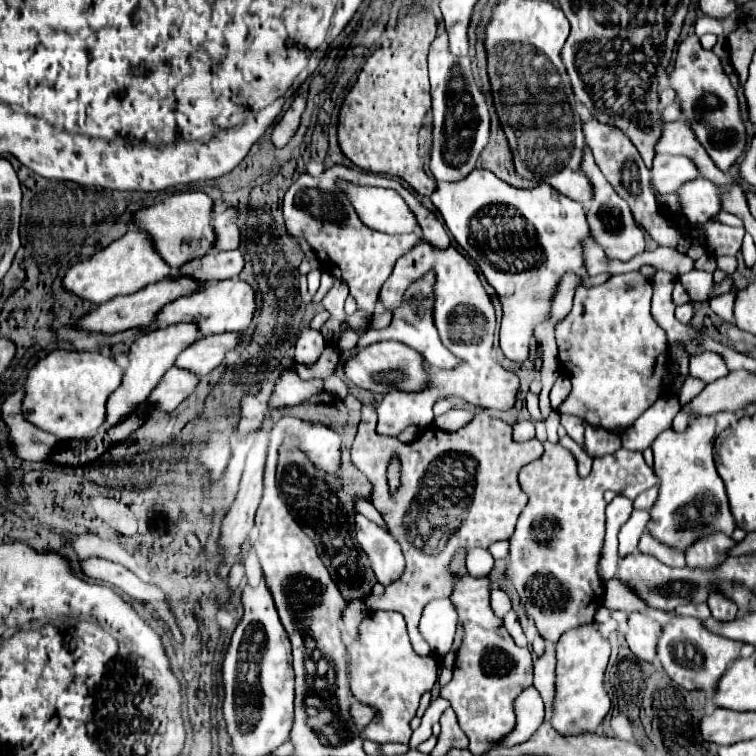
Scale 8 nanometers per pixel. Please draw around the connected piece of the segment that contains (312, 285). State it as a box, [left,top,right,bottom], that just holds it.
[307,267,324,296]

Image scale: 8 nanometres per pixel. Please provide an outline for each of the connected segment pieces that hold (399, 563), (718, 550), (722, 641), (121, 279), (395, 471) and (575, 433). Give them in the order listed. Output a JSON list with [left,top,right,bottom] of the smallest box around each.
[[355,514,405,586],[687,532,733,568],[657,616,743,698],[63,230,171,304],[387,456,401,494],[561,416,586,447]]

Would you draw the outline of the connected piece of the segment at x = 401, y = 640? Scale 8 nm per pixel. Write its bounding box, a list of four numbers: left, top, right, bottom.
[349,612,439,744]

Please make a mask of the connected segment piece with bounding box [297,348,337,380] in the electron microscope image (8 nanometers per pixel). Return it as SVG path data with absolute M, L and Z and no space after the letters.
M327 348L325 356L321 356L321 360L317 360L317 364L313 364L313 368L305 368L303 364L297 364L297 372L301 372L301 378L321 378L327 380L337 368L337 350L335 348Z

